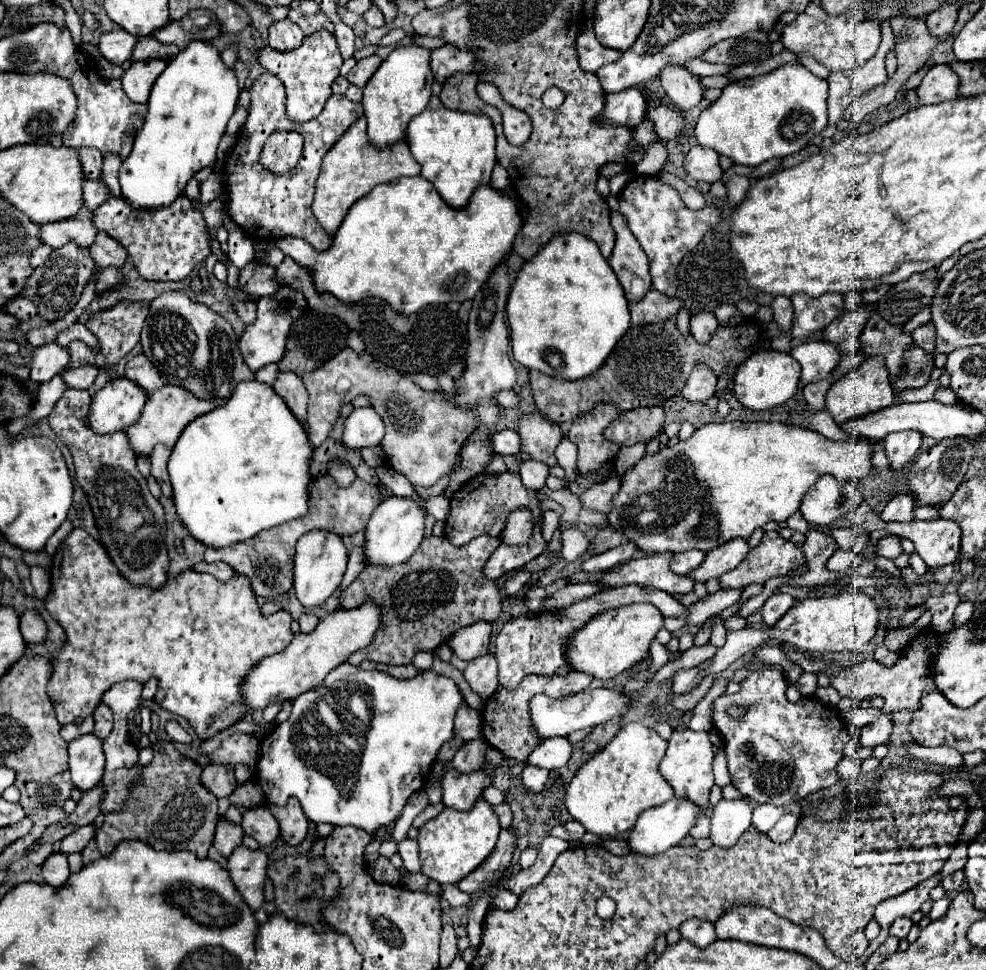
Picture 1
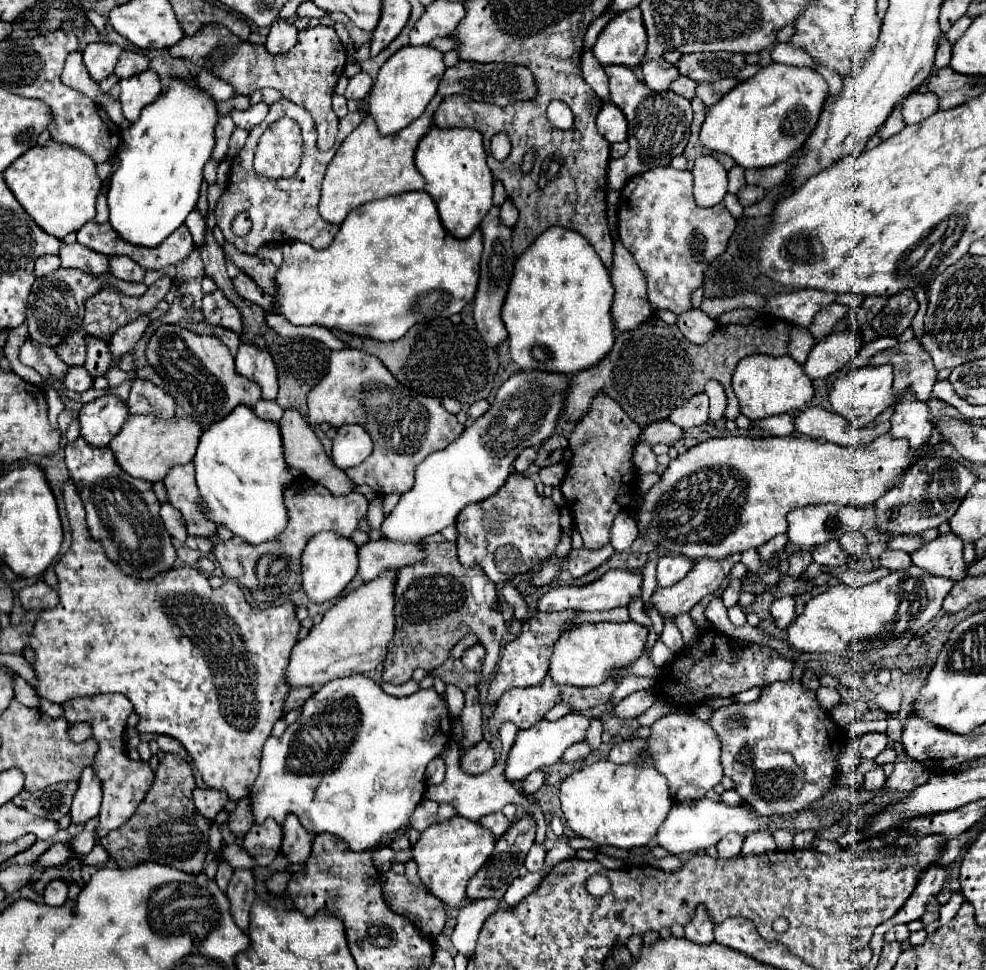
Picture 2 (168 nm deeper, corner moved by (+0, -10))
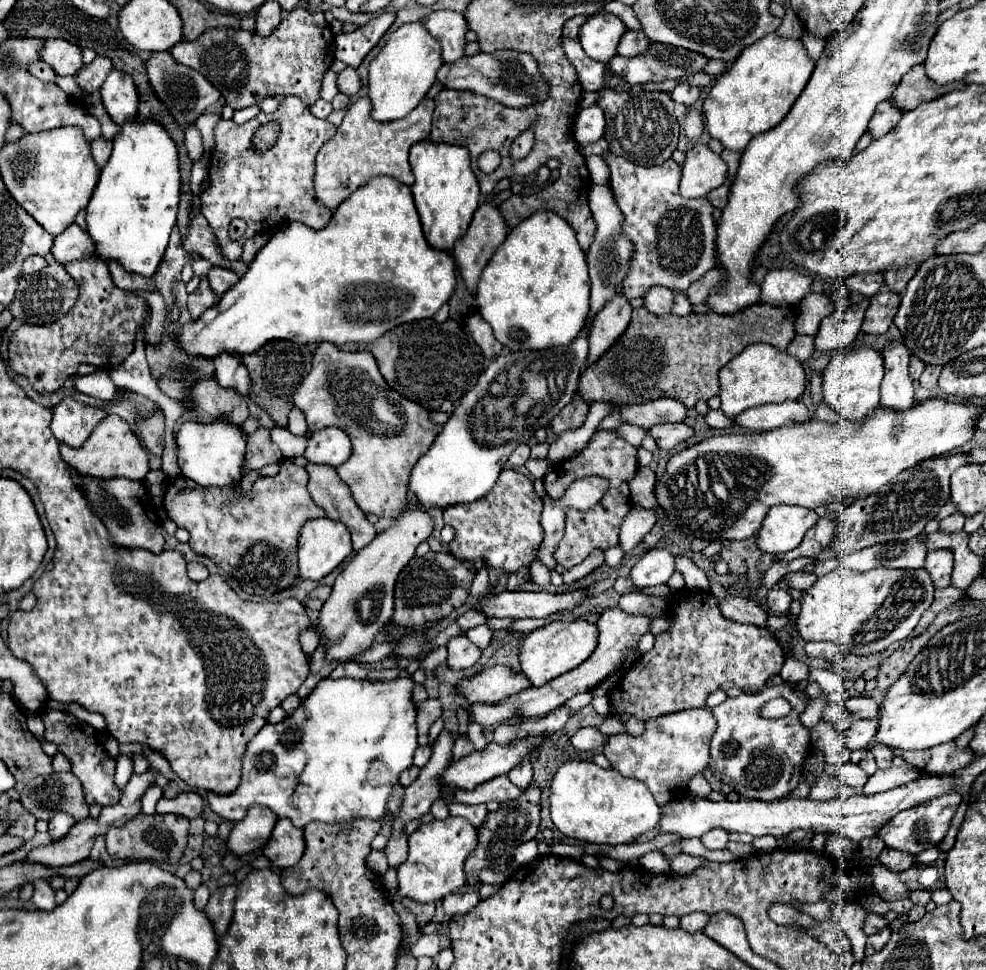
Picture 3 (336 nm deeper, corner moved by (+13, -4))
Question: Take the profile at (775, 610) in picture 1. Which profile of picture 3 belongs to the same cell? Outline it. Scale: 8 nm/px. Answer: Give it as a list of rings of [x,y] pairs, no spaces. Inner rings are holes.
[[[776,586],[768,592],[768,606],[772,612],[786,612],[790,602],[792,602],[792,598],[790,598],[788,590],[784,590],[784,588]]]

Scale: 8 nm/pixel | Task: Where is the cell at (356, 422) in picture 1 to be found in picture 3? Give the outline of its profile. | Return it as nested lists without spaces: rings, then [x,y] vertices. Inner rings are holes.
[[[324,428],[308,438],[304,458],[314,464],[328,464],[332,468],[344,464],[350,456],[348,434],[340,428]]]

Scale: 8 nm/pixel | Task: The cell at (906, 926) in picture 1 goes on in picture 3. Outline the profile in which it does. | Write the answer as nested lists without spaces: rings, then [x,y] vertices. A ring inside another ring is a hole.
[[[868,912],[866,920],[864,920],[864,934],[866,934],[866,936],[876,934],[876,932],[880,932],[880,928],[884,928],[884,926],[886,926],[886,922],[884,922],[884,918],[882,918],[880,914]]]

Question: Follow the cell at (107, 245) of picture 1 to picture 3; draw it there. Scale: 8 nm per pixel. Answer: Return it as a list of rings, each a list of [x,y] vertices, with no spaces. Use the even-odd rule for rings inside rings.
[[[108,264],[108,268],[110,268],[114,284],[122,290],[156,290],[154,278],[144,278],[140,274],[124,272],[124,268],[120,268],[118,264]]]

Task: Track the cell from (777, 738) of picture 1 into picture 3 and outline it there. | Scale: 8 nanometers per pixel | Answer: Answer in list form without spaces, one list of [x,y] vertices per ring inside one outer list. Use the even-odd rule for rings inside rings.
[[[780,684],[780,686],[768,686],[764,690],[760,690],[758,694],[740,694],[734,698],[726,698],[722,704],[714,706],[714,718],[718,720],[718,728],[712,736],[710,742],[710,770],[714,774],[716,780],[720,780],[722,784],[730,784],[740,796],[748,798],[748,800],[778,800],[784,798],[786,794],[790,794],[796,786],[798,780],[802,776],[802,764],[808,756],[810,750],[810,732],[800,724],[800,714],[806,708],[806,696],[794,692],[788,684]],[[772,698],[786,698],[792,704],[792,712],[780,720],[764,720],[758,716],[758,708],[772,700]]]

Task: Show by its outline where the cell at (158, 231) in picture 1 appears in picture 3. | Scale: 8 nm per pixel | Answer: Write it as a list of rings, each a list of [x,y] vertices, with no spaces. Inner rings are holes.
[[[72,224],[54,238],[52,256],[58,264],[86,260],[92,256],[92,240],[88,240],[88,234],[80,230],[78,224]]]

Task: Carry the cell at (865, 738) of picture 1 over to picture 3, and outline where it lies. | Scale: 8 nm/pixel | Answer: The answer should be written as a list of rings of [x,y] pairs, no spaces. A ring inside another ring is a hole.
[[[854,720],[850,728],[844,732],[844,742],[848,750],[864,750],[870,746],[874,734],[878,730],[876,720]]]

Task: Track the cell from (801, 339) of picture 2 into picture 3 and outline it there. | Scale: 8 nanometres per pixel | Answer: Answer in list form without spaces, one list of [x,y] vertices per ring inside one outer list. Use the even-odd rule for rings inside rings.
[[[796,336],[790,344],[788,344],[788,352],[792,356],[796,356],[800,362],[806,362],[812,358],[814,354],[814,338],[812,336]]]

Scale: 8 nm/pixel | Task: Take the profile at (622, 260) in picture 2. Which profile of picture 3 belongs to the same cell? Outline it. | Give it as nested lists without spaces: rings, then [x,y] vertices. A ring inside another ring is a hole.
[[[622,294],[614,296],[606,304],[606,308],[602,308],[602,312],[592,322],[592,328],[590,328],[588,366],[600,360],[600,356],[608,352],[608,348],[622,336],[620,332],[628,328],[630,318],[632,318],[632,306]]]

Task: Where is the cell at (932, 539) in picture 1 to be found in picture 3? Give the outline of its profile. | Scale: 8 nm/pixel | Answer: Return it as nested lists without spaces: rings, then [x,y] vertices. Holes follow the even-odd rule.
[[[928,552],[924,568],[932,576],[932,582],[936,588],[950,586],[950,576],[952,576],[952,554],[950,552]]]

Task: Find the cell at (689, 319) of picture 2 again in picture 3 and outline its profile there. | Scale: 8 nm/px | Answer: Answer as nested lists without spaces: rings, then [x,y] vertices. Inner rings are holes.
[[[656,286],[656,288],[650,288],[646,294],[644,294],[644,306],[654,312],[656,316],[666,316],[670,314],[670,306],[672,306],[672,298],[674,298],[674,292],[664,288],[664,286]]]

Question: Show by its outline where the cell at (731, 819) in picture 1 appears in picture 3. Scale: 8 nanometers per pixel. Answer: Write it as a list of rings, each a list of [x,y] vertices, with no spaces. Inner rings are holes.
[[[712,828],[710,832],[706,832],[706,834],[702,836],[702,844],[704,844],[708,850],[726,848],[726,844],[728,844],[728,832],[724,832],[722,828]]]

